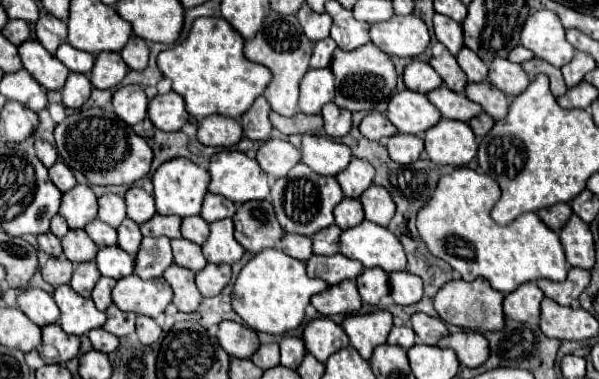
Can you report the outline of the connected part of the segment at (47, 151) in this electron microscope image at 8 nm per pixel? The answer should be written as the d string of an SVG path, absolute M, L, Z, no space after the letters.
M36 139L34 147L36 147L36 157L38 157L46 167L52 167L52 165L58 161L58 155L56 155L54 147L52 147L48 141Z

